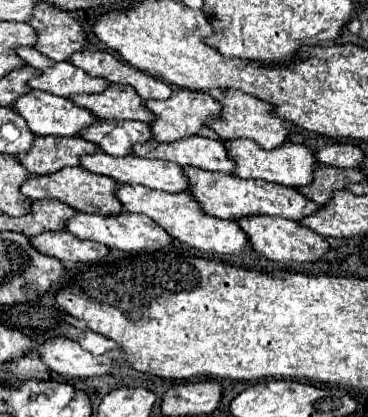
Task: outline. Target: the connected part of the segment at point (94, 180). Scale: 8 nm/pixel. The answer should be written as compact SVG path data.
M77 166L77 168L63 168L63 170L47 174L47 176L31 176L21 184L19 190L23 196L27 196L31 200L55 198L55 200L61 200L79 212L93 212L93 214L107 216L107 214L119 214L121 212L119 200L115 198L117 186L119 186L119 182L115 182L113 178L91 174L91 172Z

